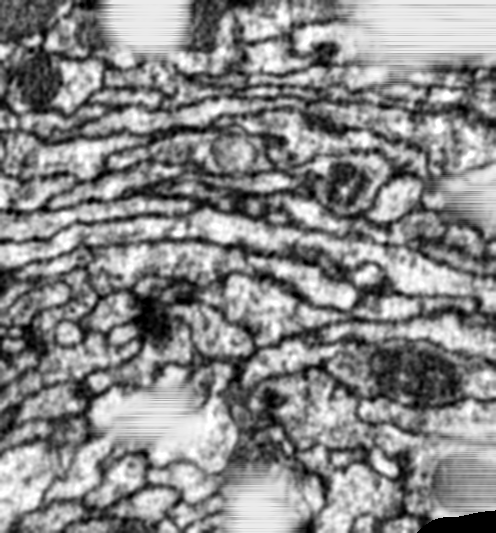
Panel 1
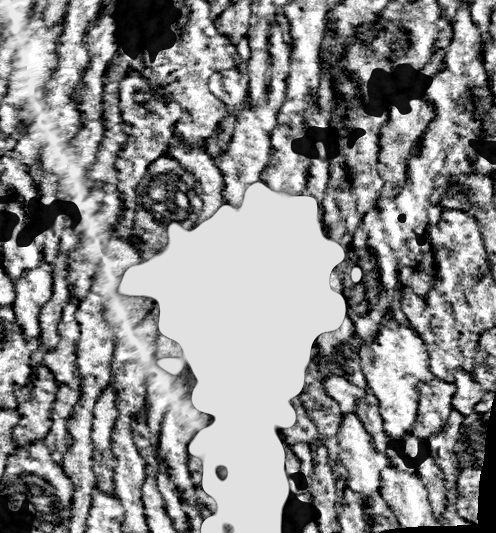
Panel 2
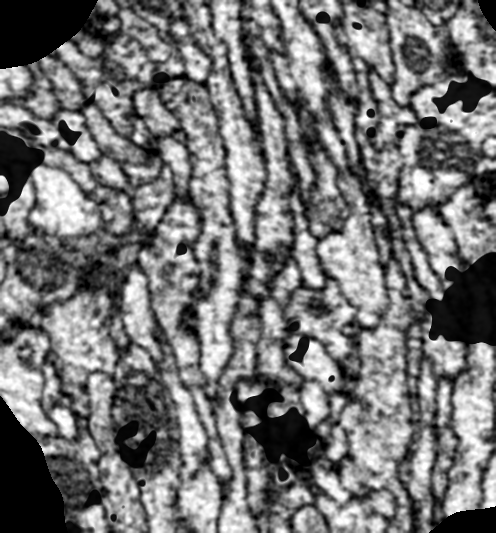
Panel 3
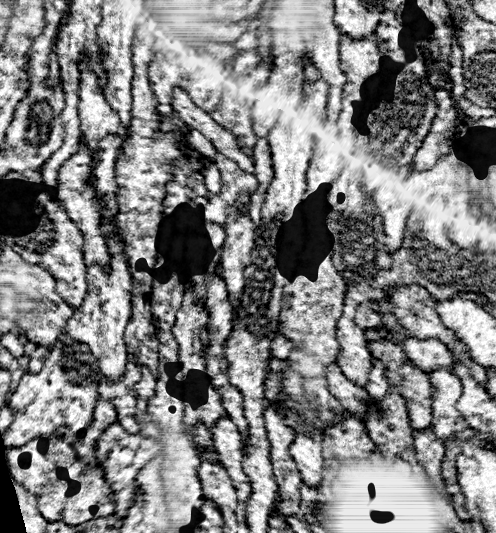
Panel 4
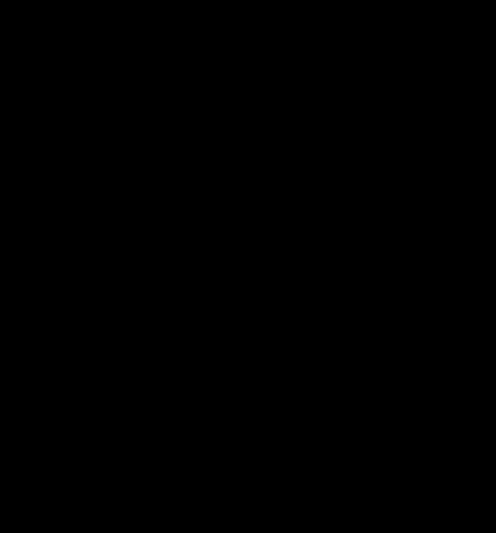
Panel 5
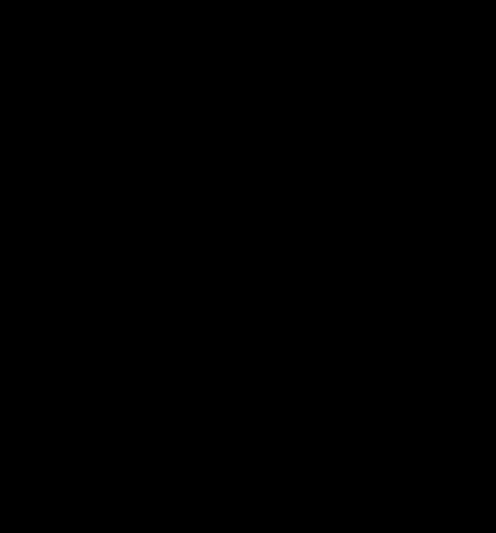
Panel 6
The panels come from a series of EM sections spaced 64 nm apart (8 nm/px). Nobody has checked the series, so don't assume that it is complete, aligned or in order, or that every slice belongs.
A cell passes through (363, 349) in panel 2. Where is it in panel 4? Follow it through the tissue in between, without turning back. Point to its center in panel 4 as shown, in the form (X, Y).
(492, 344)

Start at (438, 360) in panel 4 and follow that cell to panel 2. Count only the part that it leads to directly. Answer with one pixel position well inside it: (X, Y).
(346, 394)

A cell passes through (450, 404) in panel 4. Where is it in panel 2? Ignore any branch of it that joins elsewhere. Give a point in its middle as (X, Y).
(364, 464)

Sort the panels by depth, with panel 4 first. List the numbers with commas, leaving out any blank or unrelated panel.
4, 3, 1, 2

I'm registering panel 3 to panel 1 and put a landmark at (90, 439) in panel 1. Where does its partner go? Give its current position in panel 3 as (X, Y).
(35, 109)

